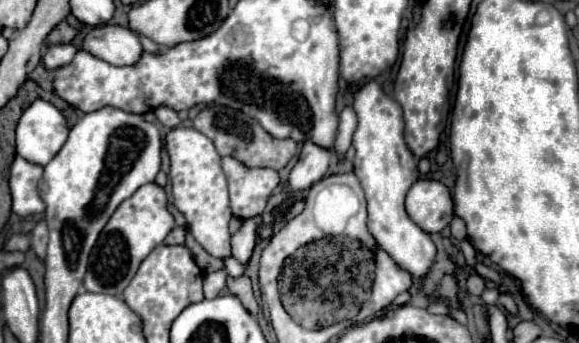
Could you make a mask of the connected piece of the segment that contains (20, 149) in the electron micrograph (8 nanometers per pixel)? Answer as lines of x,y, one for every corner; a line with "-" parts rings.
36,99
16,127
16,153
32,163
46,165
68,137
64,115
48,101

